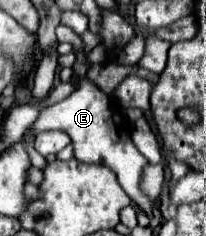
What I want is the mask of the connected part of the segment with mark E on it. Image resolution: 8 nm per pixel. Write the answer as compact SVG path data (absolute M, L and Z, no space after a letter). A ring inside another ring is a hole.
M78 80L78 90L72 92L68 98L64 98L58 104L46 106L38 120L34 122L34 130L36 134L42 130L64 130L72 142L74 148L80 150L80 156L84 156L86 164L104 164L108 166L116 176L120 186L124 188L124 192L132 198L134 204L138 204L146 214L152 212L152 200L146 198L140 190L140 172L142 168L148 164L148 160L136 150L132 138L130 138L129 126L118 128L118 124L114 122L114 110L112 110L112 100L100 92L98 88L94 88L94 84L90 84L88 80ZM120 132L122 132L122 142L120 142Z

